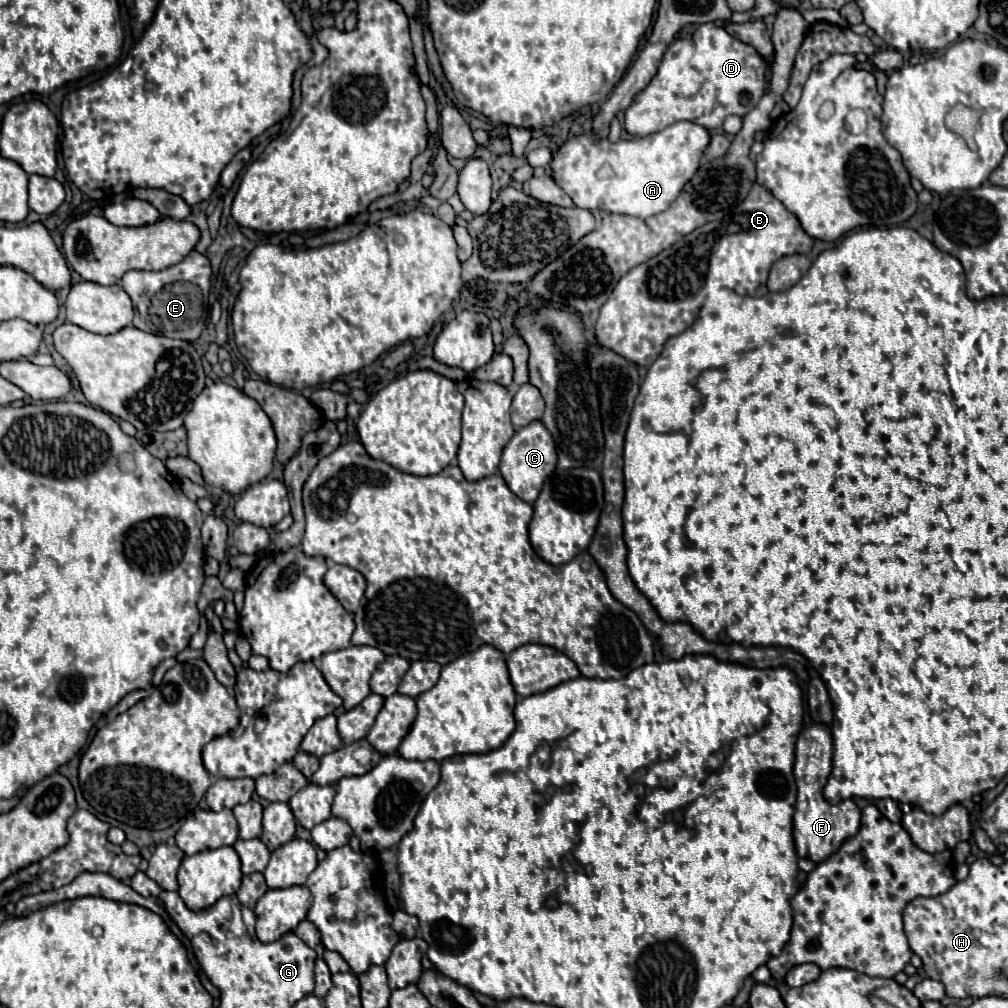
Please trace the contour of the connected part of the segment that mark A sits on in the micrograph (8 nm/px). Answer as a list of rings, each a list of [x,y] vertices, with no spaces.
[[[675,122],[645,138],[621,138],[617,142],[609,142],[607,138],[595,140],[595,136],[587,130],[563,142],[551,154],[549,168],[555,184],[571,196],[575,206],[585,210],[605,210],[605,212],[617,212],[635,218],[649,218],[667,210],[669,204],[679,196],[683,186],[697,172],[699,160],[707,144],[709,144],[709,132],[693,122]]]

